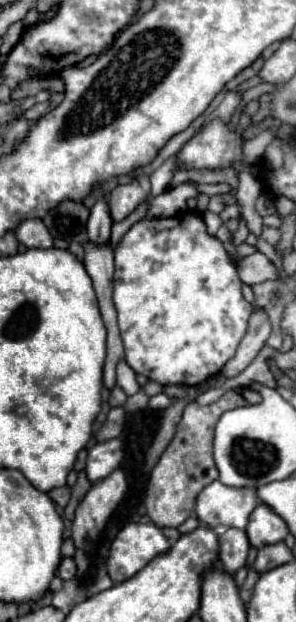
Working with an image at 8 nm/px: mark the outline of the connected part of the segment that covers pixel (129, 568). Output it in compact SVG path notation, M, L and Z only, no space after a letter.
M126 524L110 546L108 574L120 584L138 574L152 558L170 548L168 538L154 524Z

